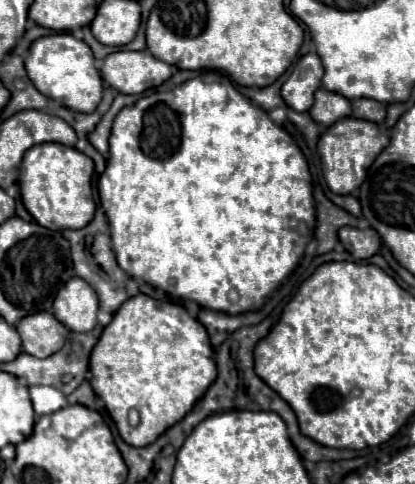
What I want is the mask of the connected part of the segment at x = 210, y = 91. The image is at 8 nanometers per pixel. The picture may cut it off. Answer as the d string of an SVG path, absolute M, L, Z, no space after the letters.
M207 71L195 79L189 79L177 85L173 91L167 93L149 93L141 97L135 105L121 109L115 117L111 139L109 139L109 161L105 173L99 177L97 191L101 199L101 207L109 219L111 227L111 243L117 263L123 271L127 271L133 279L145 281L157 289L163 289L171 297L177 299L191 299L201 307L239 315L245 311L255 311L265 305L265 299L279 287L279 283L295 269L299 259L305 253L307 243L315 235L315 201L311 191L311 173L305 155L295 145L293 137L275 125L267 111L251 103L245 95L241 95L233 83L219 71Z

